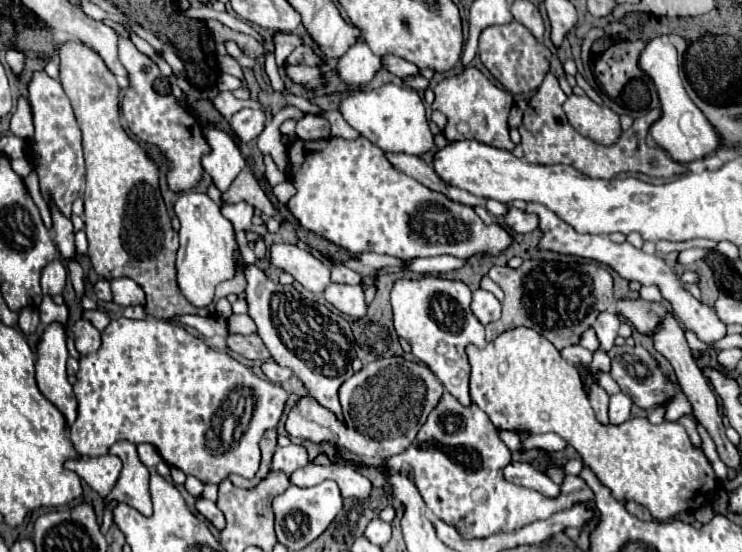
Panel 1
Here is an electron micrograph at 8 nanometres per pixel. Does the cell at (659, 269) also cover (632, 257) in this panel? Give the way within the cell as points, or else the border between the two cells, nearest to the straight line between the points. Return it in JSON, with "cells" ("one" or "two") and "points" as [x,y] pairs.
{"cells":"one","points":[[646,260]]}

